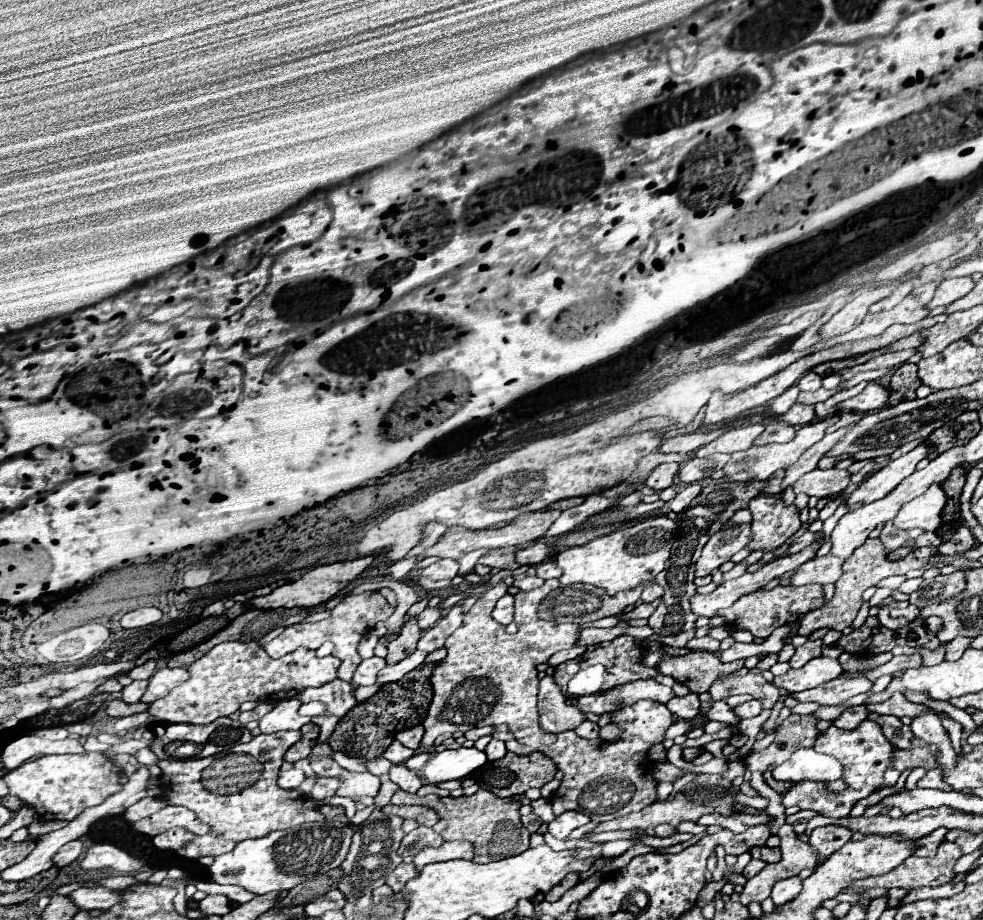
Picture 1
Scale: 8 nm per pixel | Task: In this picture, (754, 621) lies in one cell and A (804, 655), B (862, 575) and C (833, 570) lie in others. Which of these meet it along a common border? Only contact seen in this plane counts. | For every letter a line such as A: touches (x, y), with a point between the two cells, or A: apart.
A: apart
B: touches (811, 610)
C: touches (806, 585)

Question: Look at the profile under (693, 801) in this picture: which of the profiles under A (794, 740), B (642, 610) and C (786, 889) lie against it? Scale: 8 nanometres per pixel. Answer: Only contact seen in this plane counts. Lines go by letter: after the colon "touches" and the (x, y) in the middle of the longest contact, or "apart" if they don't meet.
A: apart
B: apart
C: apart

